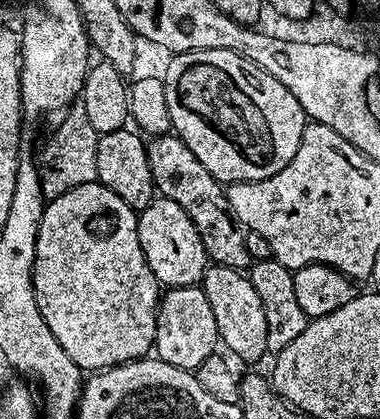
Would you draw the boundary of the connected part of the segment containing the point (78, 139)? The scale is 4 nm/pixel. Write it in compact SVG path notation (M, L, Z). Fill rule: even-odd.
M81 105L71 106L62 117L58 128L43 141L42 148L36 151L40 189L43 200L46 201L60 197L80 185L93 183L98 178L96 173L96 149L98 148L96 129L92 129L92 124L88 122L88 116L84 114Z

